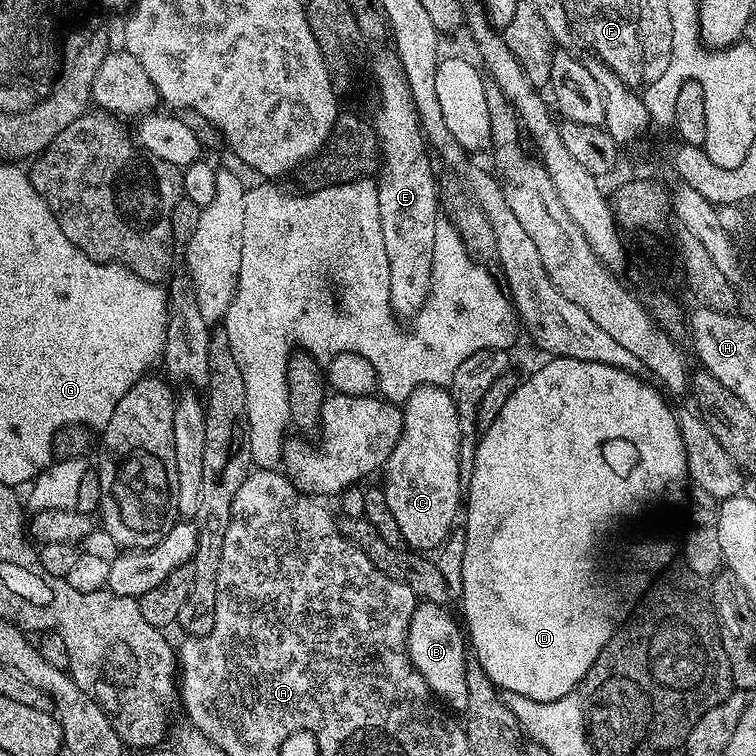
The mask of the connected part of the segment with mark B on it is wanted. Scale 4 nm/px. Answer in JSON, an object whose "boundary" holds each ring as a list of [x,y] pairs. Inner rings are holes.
{"boundary":[[[421,601],[417,603],[408,627],[408,653],[412,665],[426,678],[432,692],[441,700],[448,700],[453,711],[468,709],[469,691],[466,687],[465,666],[468,661],[468,646],[459,624],[443,605]]]}

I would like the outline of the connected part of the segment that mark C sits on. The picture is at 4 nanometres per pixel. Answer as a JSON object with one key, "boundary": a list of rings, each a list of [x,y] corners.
{"boundary":[[[423,384],[404,401],[402,411],[404,421],[398,446],[394,446],[382,469],[384,497],[390,514],[398,521],[398,530],[402,530],[405,545],[413,552],[432,554],[451,534],[452,523],[462,512],[462,430],[458,410],[447,387]]]}

